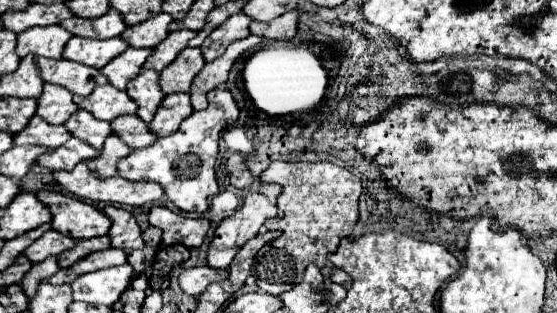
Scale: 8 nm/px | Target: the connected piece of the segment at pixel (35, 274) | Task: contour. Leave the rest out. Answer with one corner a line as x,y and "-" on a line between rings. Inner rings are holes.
48,257
48,259
44,259
42,263
32,265
32,269
24,275
24,279
22,279
22,283
20,283
24,295
32,297
32,295
36,293
36,287
38,287
44,279
52,277
58,269
60,269
60,267
58,267
58,263
56,263
56,257

